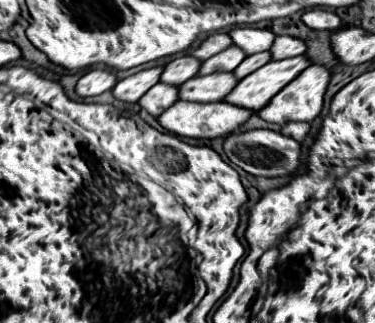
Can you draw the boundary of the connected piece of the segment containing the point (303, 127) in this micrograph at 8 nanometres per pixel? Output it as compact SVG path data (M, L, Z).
M293 122L293 124L285 124L281 128L281 132L285 132L287 136L293 136L297 142L303 142L305 136L309 134L309 130L311 130L309 122Z

